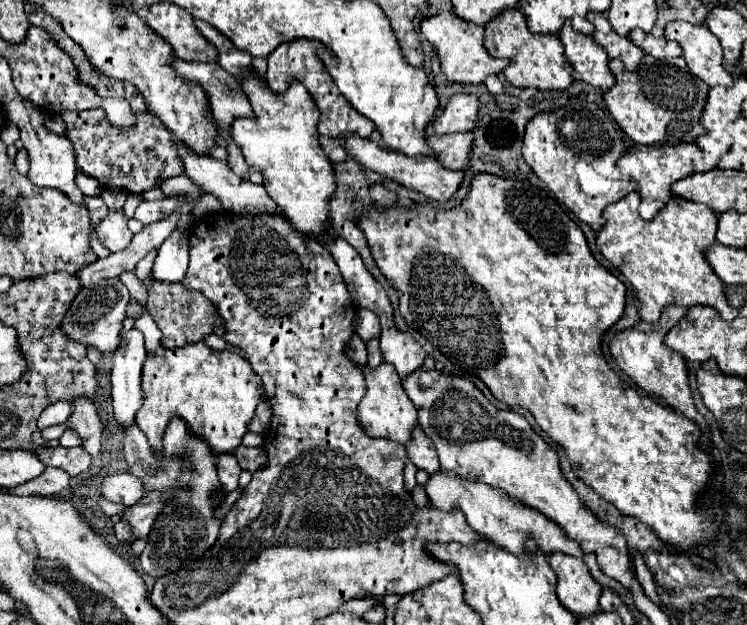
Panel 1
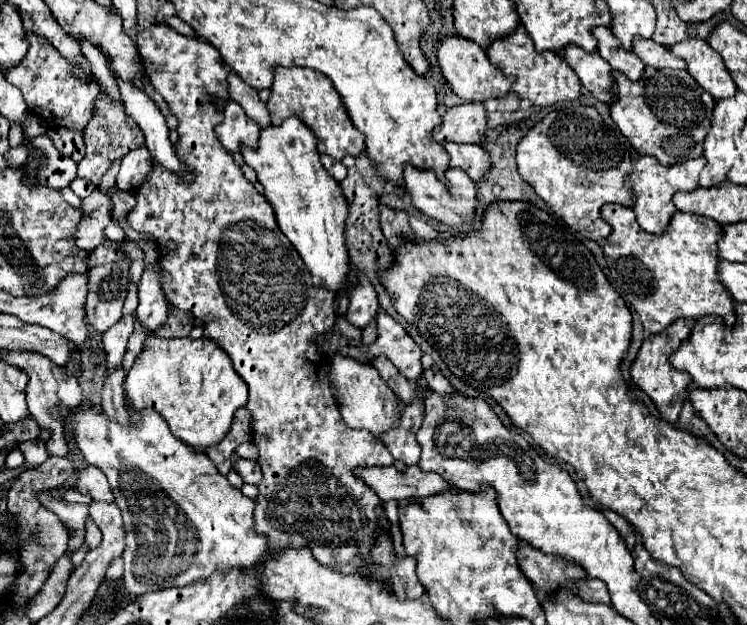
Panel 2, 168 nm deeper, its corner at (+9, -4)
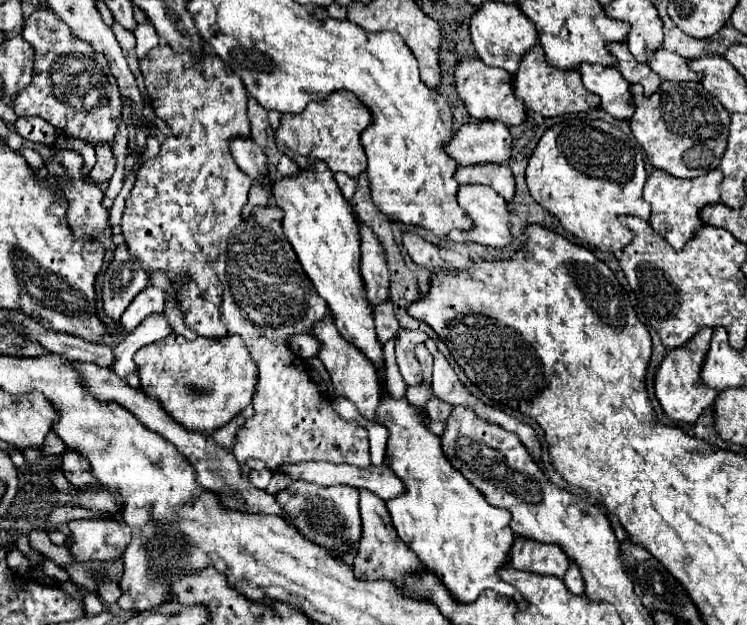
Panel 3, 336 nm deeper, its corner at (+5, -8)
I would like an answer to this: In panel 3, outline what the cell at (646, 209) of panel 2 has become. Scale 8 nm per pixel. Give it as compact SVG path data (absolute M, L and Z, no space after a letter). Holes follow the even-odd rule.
M654 168L652 174L648 176L646 184L644 184L644 200L652 206L652 214L650 214L650 226L654 228L656 234L660 234L662 238L666 238L666 242L680 250L684 248L686 240L690 240L692 232L696 232L696 228L702 226L702 220L698 216L698 210L704 204L714 204L718 202L720 194L716 190L716 184L722 180L722 172L720 170L712 170L706 176L698 176L698 178L676 178L664 170Z

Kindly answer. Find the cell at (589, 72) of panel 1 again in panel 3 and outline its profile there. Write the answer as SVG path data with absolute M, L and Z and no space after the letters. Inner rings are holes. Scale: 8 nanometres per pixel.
M584 62L578 70L582 74L584 86L600 96L600 108L618 120L630 120L634 112L632 96L628 90L630 84L614 66L596 66Z

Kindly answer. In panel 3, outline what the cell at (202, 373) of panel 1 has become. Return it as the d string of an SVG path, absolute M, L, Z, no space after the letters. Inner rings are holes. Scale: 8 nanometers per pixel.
M180 334L144 346L136 352L134 362L140 374L140 386L146 396L156 398L162 408L186 430L212 432L228 424L242 412L254 392L256 364L238 336L186 340Z

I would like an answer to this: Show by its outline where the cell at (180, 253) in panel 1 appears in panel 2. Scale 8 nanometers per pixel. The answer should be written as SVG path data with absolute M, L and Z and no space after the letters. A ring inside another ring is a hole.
M156 264L146 268L138 286L140 304L136 308L136 316L148 334L154 334L168 318L166 296L160 282L160 272L156 272Z

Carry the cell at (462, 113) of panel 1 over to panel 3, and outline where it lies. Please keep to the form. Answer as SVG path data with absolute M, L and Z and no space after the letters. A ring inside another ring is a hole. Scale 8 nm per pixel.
M468 120L444 144L444 150L460 164L506 164L512 150L512 136L506 124L496 120Z

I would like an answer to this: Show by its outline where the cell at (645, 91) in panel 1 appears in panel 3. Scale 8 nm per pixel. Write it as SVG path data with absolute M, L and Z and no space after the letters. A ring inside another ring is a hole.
M664 80L652 96L644 96L642 88L632 84L630 92L634 98L630 130L656 168L676 178L696 178L718 168L726 148L730 114L710 92L704 92L700 82Z

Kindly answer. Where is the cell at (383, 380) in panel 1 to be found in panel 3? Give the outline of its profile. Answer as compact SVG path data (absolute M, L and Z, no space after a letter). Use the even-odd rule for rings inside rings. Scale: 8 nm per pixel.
M330 314L320 324L316 324L312 334L322 342L318 358L324 362L324 366L326 366L330 378L332 378L334 394L350 400L358 408L362 418L366 418L370 422L376 420L376 410L378 410L380 400L382 400L382 388L380 388L380 380L376 376L374 364L356 346L352 346L350 342L346 342L340 336L340 332L336 328L336 322L334 322L334 318Z

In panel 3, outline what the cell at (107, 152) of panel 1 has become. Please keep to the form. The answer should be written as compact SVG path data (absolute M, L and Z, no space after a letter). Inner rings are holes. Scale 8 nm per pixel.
M96 144L96 166L90 170L88 178L94 184L106 184L114 174L114 154L108 144Z

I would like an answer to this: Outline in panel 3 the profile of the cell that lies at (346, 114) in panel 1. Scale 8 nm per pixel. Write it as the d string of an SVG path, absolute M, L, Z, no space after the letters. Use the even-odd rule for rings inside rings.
M336 90L326 100L310 102L300 114L282 114L276 130L276 146L298 166L310 168L314 160L324 160L332 172L344 172L352 178L366 170L366 154L360 144L360 132L370 124L368 108L348 90Z

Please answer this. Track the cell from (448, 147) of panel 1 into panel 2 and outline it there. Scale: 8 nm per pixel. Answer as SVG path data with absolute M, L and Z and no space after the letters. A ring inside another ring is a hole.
M444 144L450 154L450 168L460 168L468 172L474 182L484 180L490 170L490 156L484 152L482 146L476 144Z

